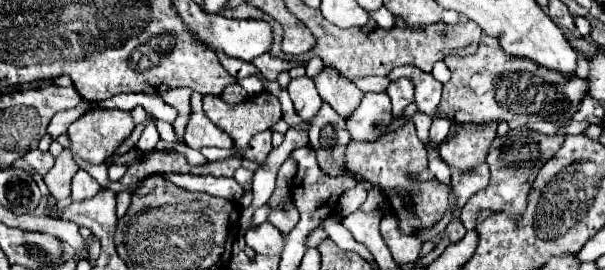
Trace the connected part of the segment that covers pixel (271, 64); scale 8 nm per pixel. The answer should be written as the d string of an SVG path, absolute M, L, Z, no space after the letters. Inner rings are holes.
M262 56L254 60L254 66L266 76L266 80L278 80L278 76L294 66L306 66L306 62L292 62L292 60L280 60L274 56Z

